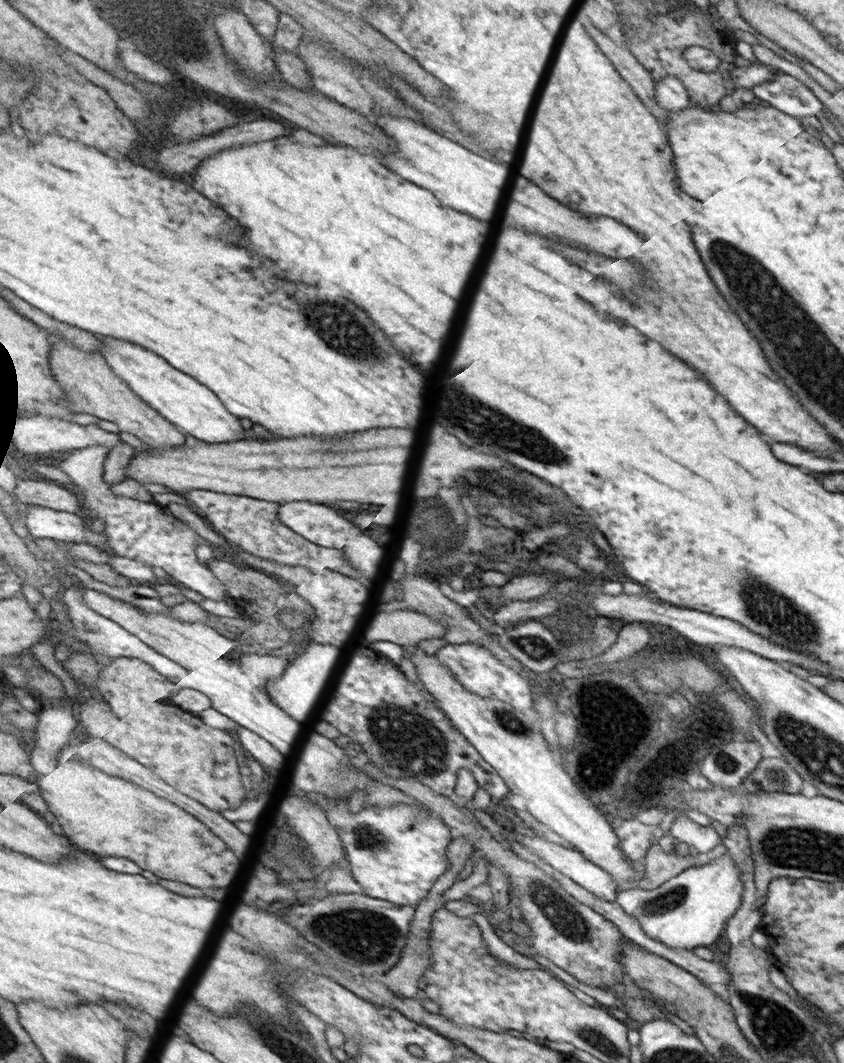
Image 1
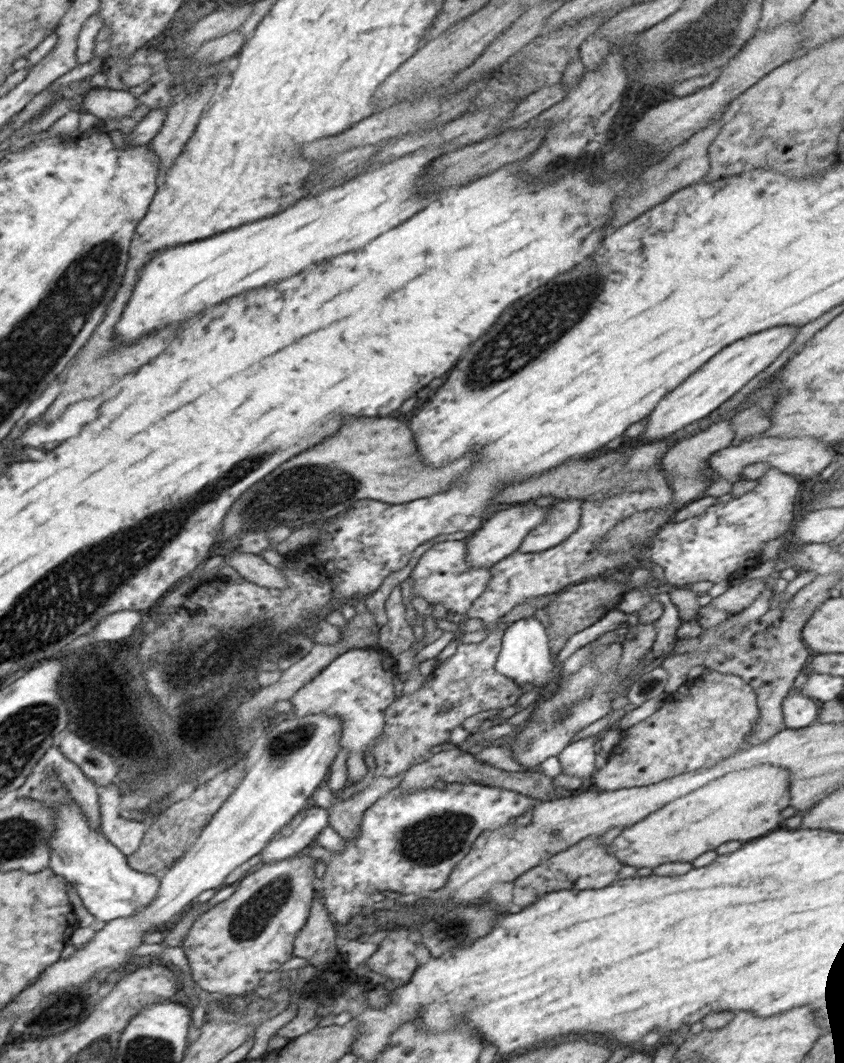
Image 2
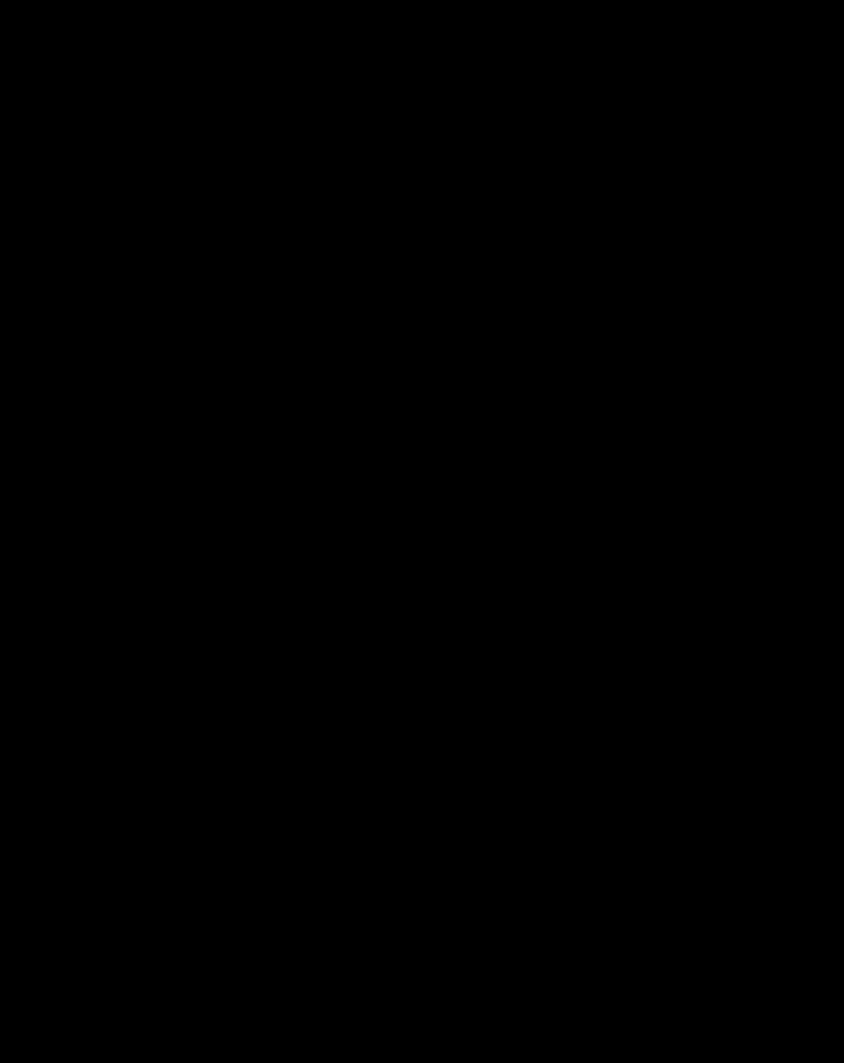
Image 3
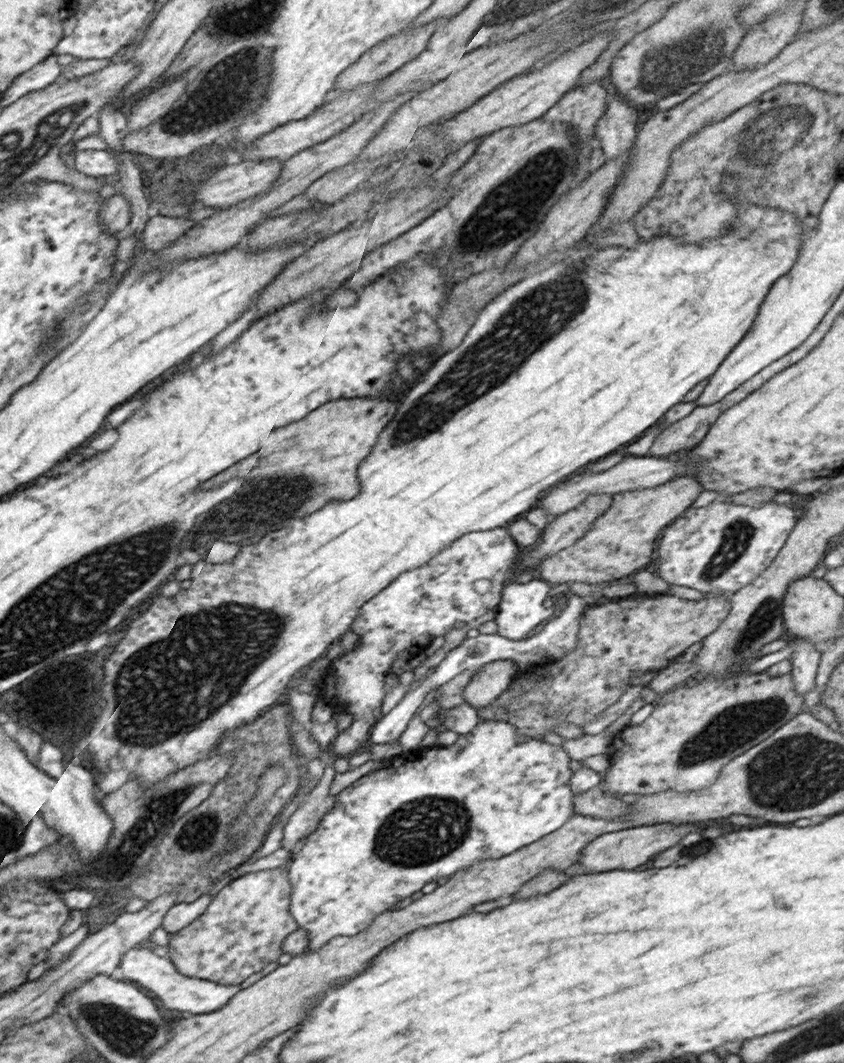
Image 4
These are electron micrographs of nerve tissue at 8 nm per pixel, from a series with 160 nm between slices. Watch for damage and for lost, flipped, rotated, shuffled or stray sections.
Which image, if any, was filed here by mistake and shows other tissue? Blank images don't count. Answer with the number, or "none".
none

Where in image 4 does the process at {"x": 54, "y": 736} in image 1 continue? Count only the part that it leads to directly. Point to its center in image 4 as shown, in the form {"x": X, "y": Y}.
{"x": 805, "y": 661}

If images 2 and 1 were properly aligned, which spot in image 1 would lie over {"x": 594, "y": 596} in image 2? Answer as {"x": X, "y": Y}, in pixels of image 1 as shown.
{"x": 278, "y": 595}

